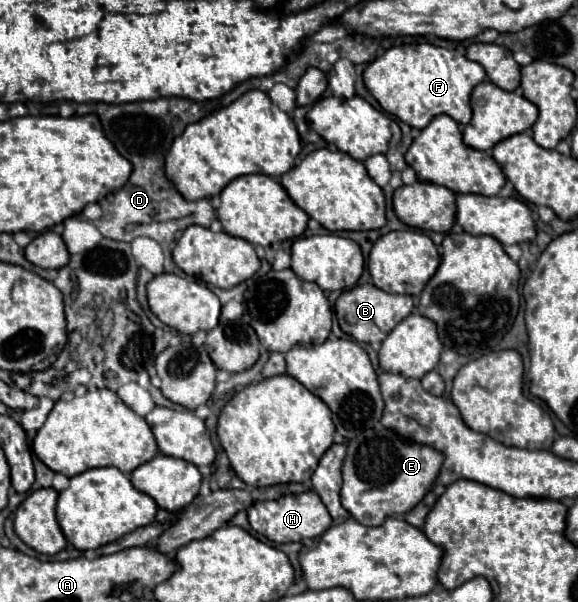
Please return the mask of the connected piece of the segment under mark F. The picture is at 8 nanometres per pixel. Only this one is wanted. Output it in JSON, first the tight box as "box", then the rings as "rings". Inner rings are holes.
{"box":[364,44,486,130],"rings":[[[434,44],[388,48],[364,70],[364,84],[380,106],[404,124],[420,130],[438,114],[448,114],[458,124],[466,126],[472,118],[470,94],[482,80],[486,80],[486,72],[478,62],[468,60],[456,50],[446,50]]]}

